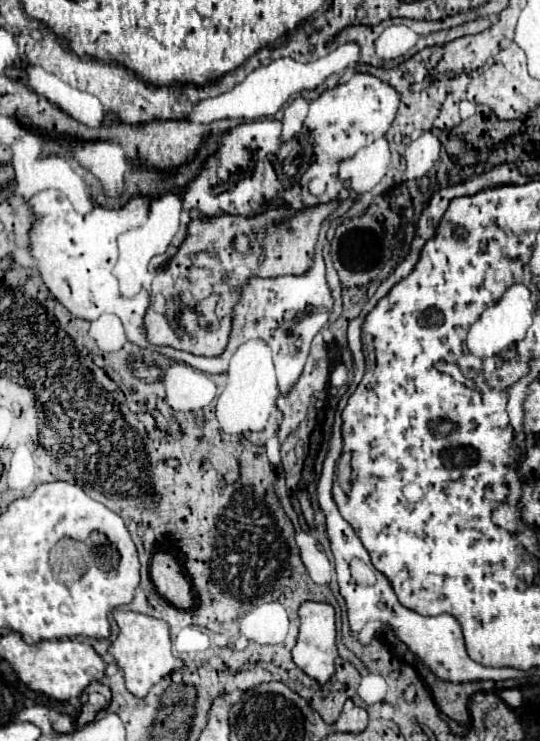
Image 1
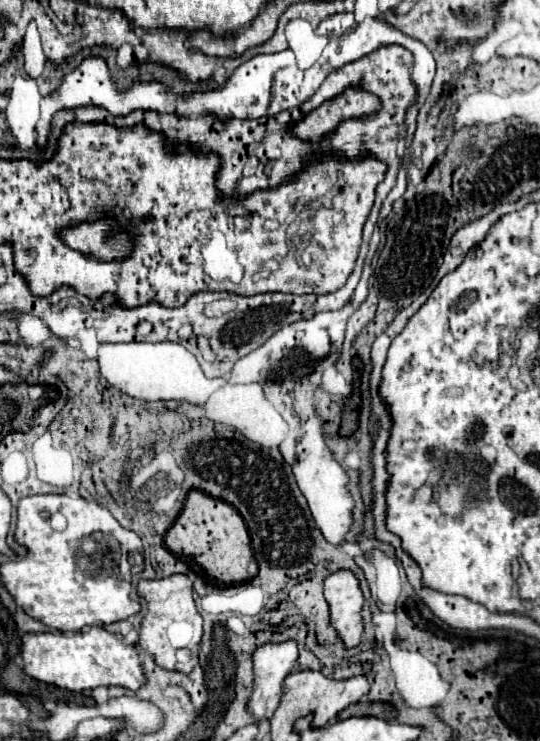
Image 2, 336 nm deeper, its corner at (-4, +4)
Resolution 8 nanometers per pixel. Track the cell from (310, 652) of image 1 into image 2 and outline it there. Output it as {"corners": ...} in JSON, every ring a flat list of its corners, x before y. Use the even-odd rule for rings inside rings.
{"corners":[[349,570,333,572,325,578,325,600,331,612,331,626,343,640,345,648,355,648,363,634,361,608,363,594,357,578]]}

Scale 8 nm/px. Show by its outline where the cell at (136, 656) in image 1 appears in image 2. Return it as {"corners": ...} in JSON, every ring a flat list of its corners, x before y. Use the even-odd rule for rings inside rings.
{"corners":[[169,576,161,580,141,580,137,594,147,602,147,614,139,630,139,646,153,656,157,666,173,672,191,672,197,664,197,648,203,636,201,616,193,602,193,590,187,576],[187,648,189,656,183,660,177,656,179,650]]}

